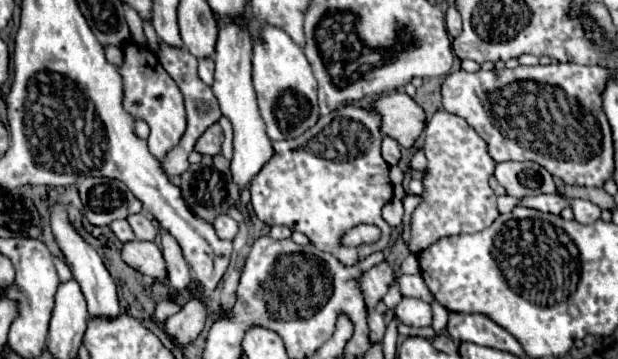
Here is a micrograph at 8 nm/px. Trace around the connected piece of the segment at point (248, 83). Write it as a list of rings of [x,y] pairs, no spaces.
[[[220,22],[220,32],[218,32],[218,42],[216,42],[216,74],[214,74],[214,84],[212,92],[218,98],[222,114],[232,122],[234,128],[234,156],[230,162],[230,172],[232,180],[242,192],[244,188],[250,186],[252,178],[262,170],[262,166],[274,156],[272,140],[266,134],[266,124],[262,122],[262,116],[258,112],[256,104],[256,94],[252,88],[252,38],[246,26],[240,26],[236,22]]]

